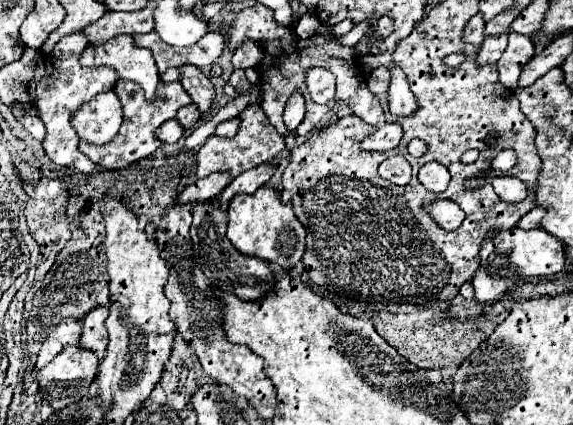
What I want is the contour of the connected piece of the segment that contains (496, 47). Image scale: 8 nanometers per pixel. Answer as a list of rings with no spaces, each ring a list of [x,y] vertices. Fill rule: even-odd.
[[[507,27],[499,37],[487,37],[487,39],[483,41],[483,45],[481,45],[479,55],[477,55],[477,63],[483,63],[483,65],[487,65],[487,63],[497,63],[497,61],[501,59],[501,55],[503,55],[505,47],[507,47],[507,37],[509,37],[509,33],[511,33],[511,29]]]

